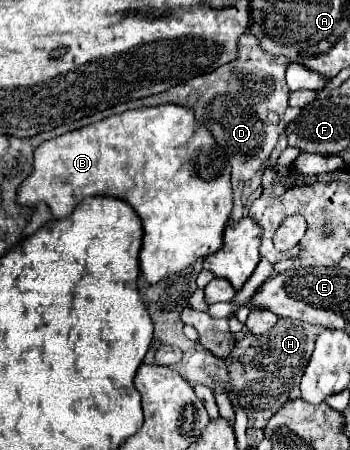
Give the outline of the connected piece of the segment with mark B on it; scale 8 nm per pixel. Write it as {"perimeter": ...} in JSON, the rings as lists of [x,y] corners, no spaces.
{"perimeter":[[[180,104],[134,108],[66,132],[34,150],[34,170],[20,186],[20,200],[32,204],[32,208],[36,202],[46,202],[54,218],[64,218],[72,214],[80,202],[76,194],[110,194],[124,198],[138,212],[144,224],[140,270],[150,284],[156,284],[222,248],[224,228],[232,212],[230,162],[212,132],[196,120],[194,110]]]}

